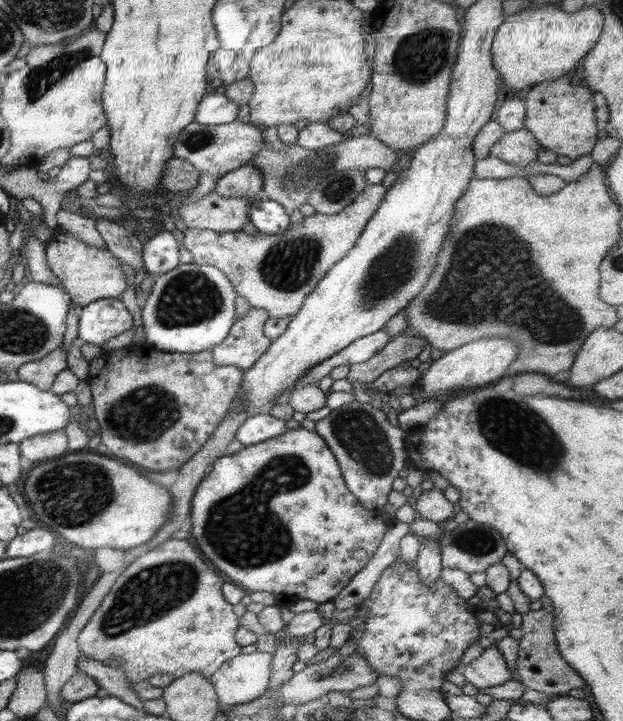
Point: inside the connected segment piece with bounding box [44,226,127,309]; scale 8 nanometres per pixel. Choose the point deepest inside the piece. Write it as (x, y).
(87, 273)

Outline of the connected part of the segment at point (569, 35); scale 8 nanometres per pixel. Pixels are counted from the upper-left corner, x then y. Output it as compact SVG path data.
M550 4L541 8L529 6L518 13L504 17L503 22L497 27L490 50L493 68L510 90L527 90L547 79L557 79L571 74L574 68L581 65L583 56L596 43L603 28L601 24L603 18L597 8L585 8L571 13Z

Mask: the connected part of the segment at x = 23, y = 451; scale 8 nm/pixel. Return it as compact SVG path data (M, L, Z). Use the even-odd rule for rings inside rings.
M64 428L23 439L18 446L20 456L29 460L33 465L68 452Z

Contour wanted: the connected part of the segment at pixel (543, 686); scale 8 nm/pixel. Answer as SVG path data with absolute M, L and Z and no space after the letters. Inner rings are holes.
M539 609L522 615L522 633L518 642L514 679L523 687L552 697L563 696L571 688L581 688L584 681L564 662L557 650L552 626L552 614Z

